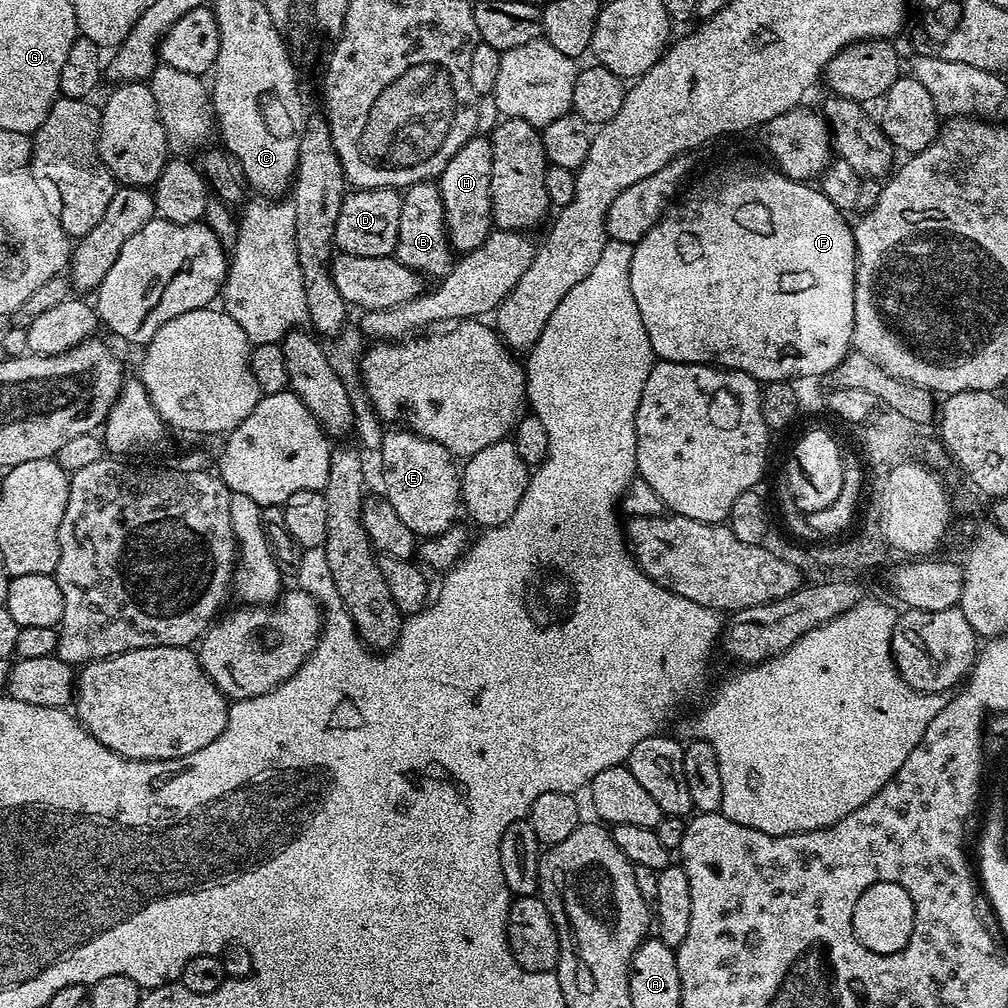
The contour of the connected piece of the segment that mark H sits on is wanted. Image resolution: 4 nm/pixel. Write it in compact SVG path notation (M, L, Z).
M477 134L464 143L462 150L458 150L458 154L450 158L450 162L446 162L446 170L442 170L438 177L444 207L444 225L453 253L463 254L470 250L478 250L478 246L482 246L482 242L486 242L486 238L494 230L490 194L493 166L492 141L487 135Z

